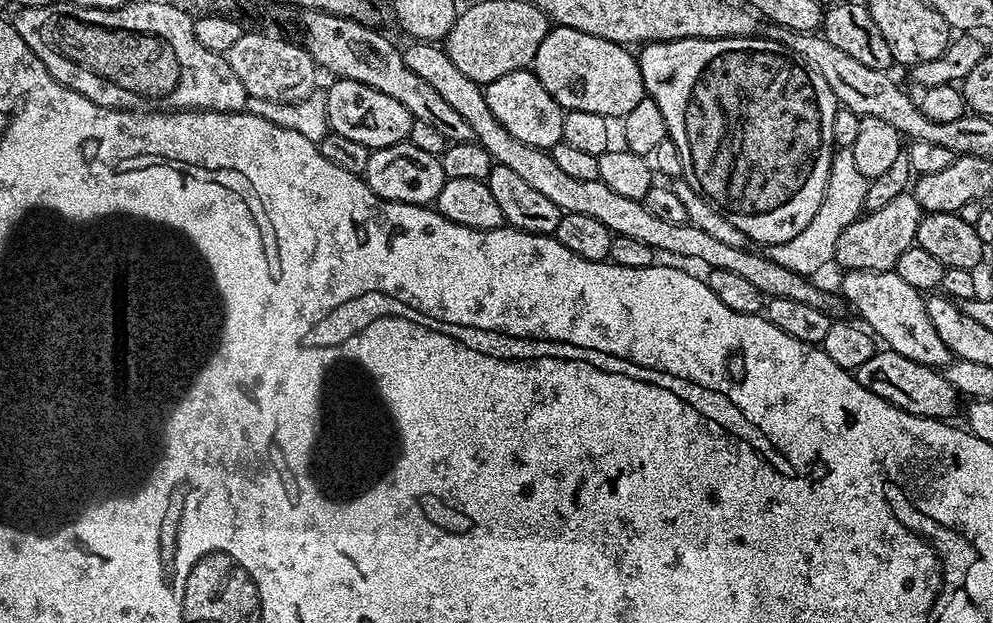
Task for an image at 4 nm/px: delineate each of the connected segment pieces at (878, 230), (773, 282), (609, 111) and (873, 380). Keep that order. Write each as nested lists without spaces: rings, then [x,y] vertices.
[[[911,191],[898,194],[898,198],[894,198],[890,206],[882,206],[882,210],[861,214],[854,222],[850,222],[850,226],[846,226],[846,230],[842,230],[836,247],[835,263],[841,264],[844,272],[893,271],[902,253],[915,245],[921,215],[921,206]]]
[[[418,40],[409,45],[409,48],[403,49],[406,66],[414,74],[418,74],[418,78],[427,82],[457,114],[462,114],[462,119],[470,125],[475,143],[481,144],[492,155],[495,163],[514,170],[514,174],[519,174],[533,190],[539,190],[545,198],[550,198],[550,202],[554,202],[554,206],[558,206],[561,213],[590,214],[590,218],[598,218],[598,222],[602,222],[602,226],[609,228],[615,235],[638,238],[638,242],[646,242],[646,246],[650,246],[657,253],[669,252],[672,256],[701,260],[702,263],[708,264],[709,269],[731,270],[733,274],[747,278],[765,298],[794,298],[794,302],[806,302],[806,306],[814,306],[827,316],[840,318],[845,315],[845,301],[835,291],[823,292],[822,289],[815,288],[809,277],[794,274],[794,270],[786,270],[786,266],[778,266],[778,262],[774,262],[761,251],[758,253],[754,252],[755,250],[726,246],[690,223],[675,224],[655,217],[650,214],[650,210],[646,210],[642,200],[622,198],[622,194],[610,190],[610,186],[606,186],[600,179],[582,182],[571,174],[565,174],[558,167],[558,162],[554,162],[551,151],[535,148],[526,142],[518,142],[518,138],[514,138],[514,134],[510,134],[510,130],[506,130],[494,118],[494,114],[490,114],[483,87],[459,72],[458,66],[450,62],[439,43]]]
[[[549,27],[542,46],[531,67],[538,82],[550,90],[550,94],[565,110],[590,110],[590,114],[602,114],[609,118],[623,118],[642,102],[644,83],[640,73],[640,61],[627,47],[615,44],[594,34],[582,34],[582,30]]]
[[[891,350],[876,351],[874,358],[856,368],[854,375],[858,386],[870,390],[870,394],[878,394],[878,398],[886,398],[890,406],[898,406],[898,410],[906,410],[906,414],[948,422],[953,419],[956,407],[962,402],[954,386],[944,377],[943,371],[922,362],[914,362],[906,358],[906,354]]]

